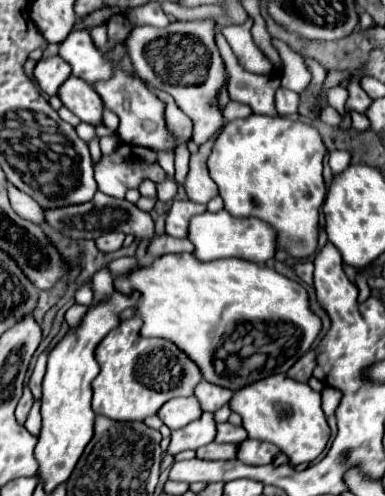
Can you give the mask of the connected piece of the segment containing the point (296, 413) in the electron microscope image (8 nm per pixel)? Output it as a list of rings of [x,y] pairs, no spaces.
[[[285,374],[269,376],[269,378],[265,378],[265,380],[259,380],[259,382],[251,384],[251,386],[245,386],[243,390],[239,390],[239,392],[233,394],[233,398],[231,398],[231,410],[241,414],[241,418],[243,418],[243,428],[247,430],[249,438],[275,444],[275,446],[289,458],[289,462],[291,462],[293,466],[303,464],[303,462],[311,464],[313,460],[319,458],[319,454],[321,454],[321,452],[325,450],[325,446],[327,446],[329,426],[327,426],[325,414],[323,414],[323,410],[321,410],[321,394],[315,392],[315,390],[311,390],[309,384],[291,380],[291,378],[285,376]]]

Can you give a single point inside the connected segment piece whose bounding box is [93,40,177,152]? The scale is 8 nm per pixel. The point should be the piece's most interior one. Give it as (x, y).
(141, 120)

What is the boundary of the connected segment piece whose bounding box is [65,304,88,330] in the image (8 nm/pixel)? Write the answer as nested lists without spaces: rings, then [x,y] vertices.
[[[75,304],[75,306],[71,306],[71,308],[67,310],[65,320],[67,320],[67,324],[69,324],[69,328],[71,328],[71,330],[73,330],[73,326],[77,326],[77,322],[81,322],[87,309],[87,306]]]

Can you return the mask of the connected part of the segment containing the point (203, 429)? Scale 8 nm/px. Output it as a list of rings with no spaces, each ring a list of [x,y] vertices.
[[[203,412],[201,418],[197,418],[195,422],[187,424],[185,428],[173,430],[171,432],[171,444],[169,444],[169,454],[175,456],[181,450],[197,450],[209,442],[215,440],[215,420],[213,414]]]

